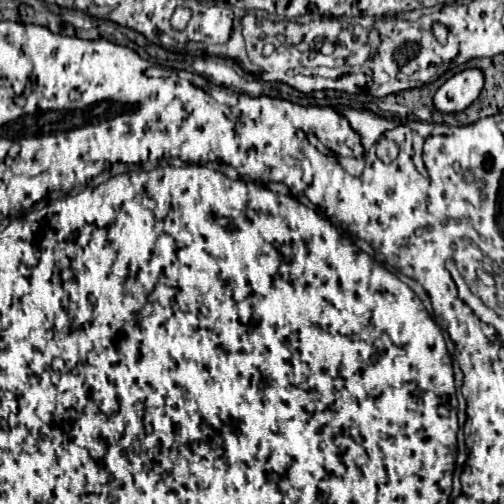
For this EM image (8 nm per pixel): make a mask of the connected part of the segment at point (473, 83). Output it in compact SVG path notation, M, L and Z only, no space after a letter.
M466 68L458 74L454 74L450 80L446 80L436 96L434 106L438 112L462 112L466 110L482 92L484 76L478 68Z

